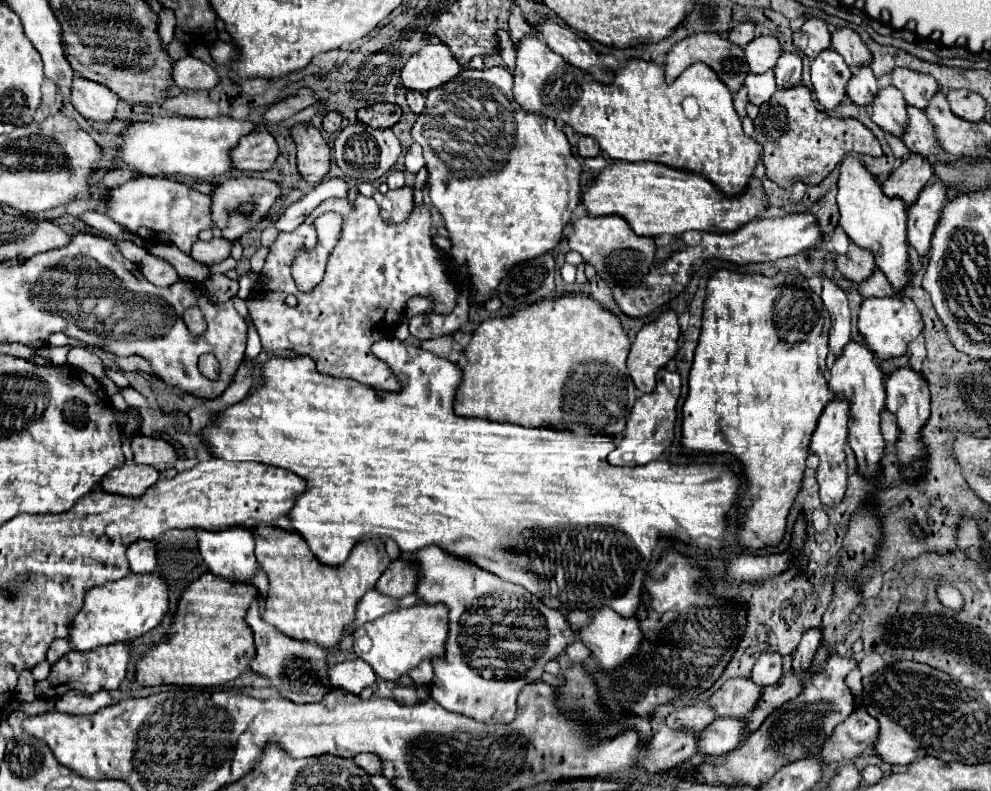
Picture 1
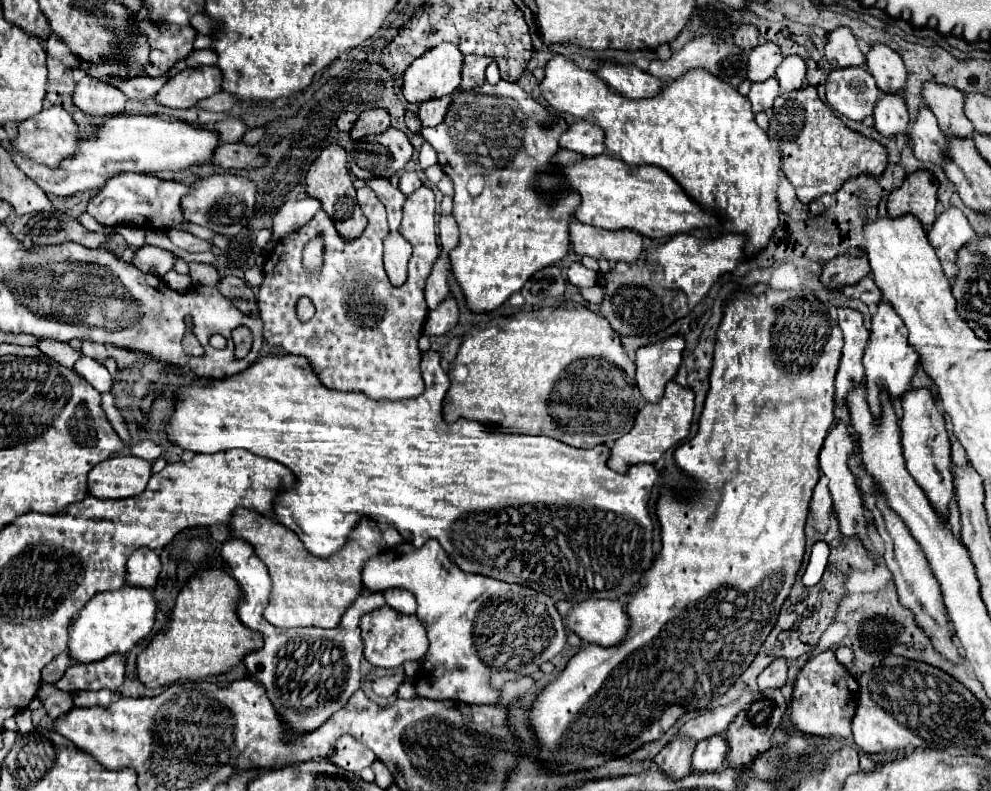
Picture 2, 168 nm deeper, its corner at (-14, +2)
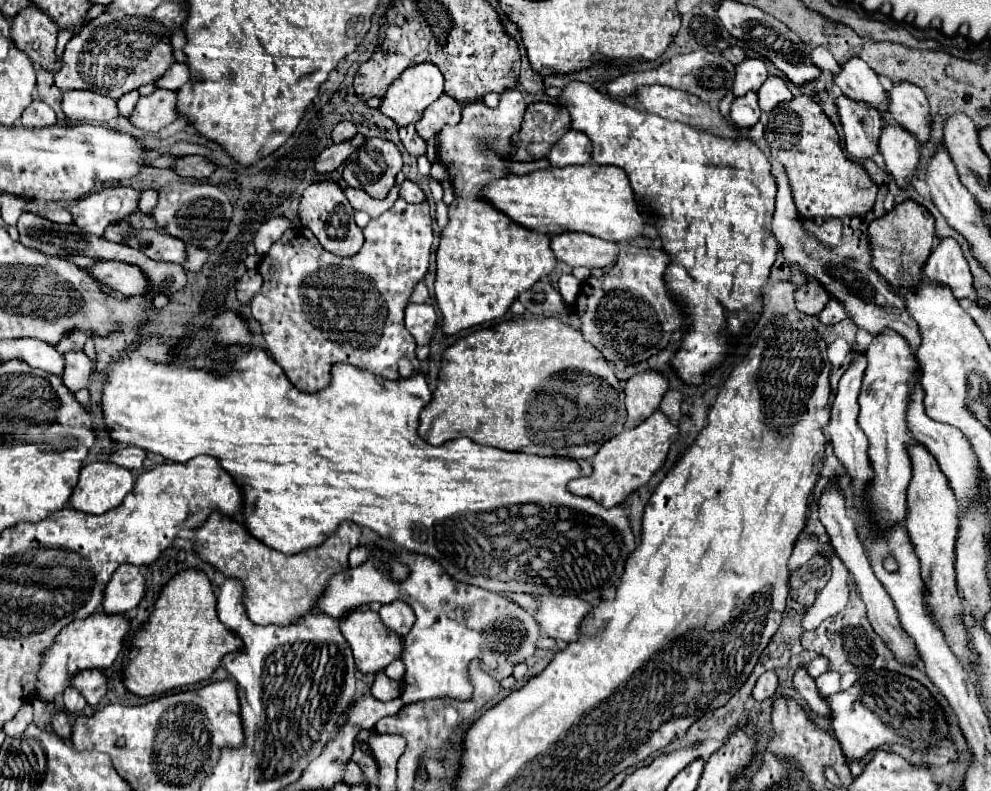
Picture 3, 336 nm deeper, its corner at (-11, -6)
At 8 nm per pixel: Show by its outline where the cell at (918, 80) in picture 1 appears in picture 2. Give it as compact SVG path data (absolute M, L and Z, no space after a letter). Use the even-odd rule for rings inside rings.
M924 83L924 101L936 115L940 129L946 137L972 139L974 127L964 115L964 93L954 87L944 87L938 83Z

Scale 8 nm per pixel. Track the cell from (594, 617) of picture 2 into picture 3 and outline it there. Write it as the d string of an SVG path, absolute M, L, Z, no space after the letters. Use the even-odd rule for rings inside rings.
M543 595L539 599L539 611L535 619L541 623L541 631L553 639L565 643L577 641L581 637L581 625L585 617L593 611L593 605L577 597L553 597Z

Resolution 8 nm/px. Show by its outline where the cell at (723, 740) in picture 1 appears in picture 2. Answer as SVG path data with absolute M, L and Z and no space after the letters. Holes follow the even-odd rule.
M714 735L706 741L700 741L692 753L692 773L720 771L726 761L726 739L724 735Z

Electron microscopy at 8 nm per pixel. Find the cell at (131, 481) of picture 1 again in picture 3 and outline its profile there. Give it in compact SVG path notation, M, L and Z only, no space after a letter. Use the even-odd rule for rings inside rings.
M87 463L71 495L71 505L83 513L103 515L105 511L119 507L133 487L135 477L129 469L115 463Z

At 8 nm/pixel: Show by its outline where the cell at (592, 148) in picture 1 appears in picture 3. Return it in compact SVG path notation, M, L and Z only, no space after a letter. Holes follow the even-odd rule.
M569 129L567 135L563 135L559 143L555 143L547 159L553 167L585 165L585 163L591 163L591 153L593 153L591 139L583 131Z

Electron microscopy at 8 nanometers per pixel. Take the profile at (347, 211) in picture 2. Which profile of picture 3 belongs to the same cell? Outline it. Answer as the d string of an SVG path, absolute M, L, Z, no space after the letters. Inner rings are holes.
M333 179L311 183L303 191L303 197L299 203L299 219L307 229L313 231L319 243L333 255L353 257L363 247L363 229L353 219L353 207L345 197L343 187Z

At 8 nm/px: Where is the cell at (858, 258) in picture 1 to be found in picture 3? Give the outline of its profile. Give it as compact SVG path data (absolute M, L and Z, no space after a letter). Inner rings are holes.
M817 279L805 281L795 293L797 309L807 315L819 315L819 311L823 311L823 307L827 305L829 299L831 299L829 291Z

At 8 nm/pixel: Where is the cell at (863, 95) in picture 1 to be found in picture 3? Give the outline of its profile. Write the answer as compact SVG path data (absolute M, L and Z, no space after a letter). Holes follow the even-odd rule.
M885 123L879 137L879 153L885 159L889 173L895 177L899 187L909 185L909 177L915 173L919 163L917 139L899 123Z

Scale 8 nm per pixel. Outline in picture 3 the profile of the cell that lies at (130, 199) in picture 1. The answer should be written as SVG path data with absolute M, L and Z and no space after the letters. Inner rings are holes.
M107 187L91 193L71 207L75 223L89 235L103 235L107 225L129 219L139 207L141 191L133 187Z

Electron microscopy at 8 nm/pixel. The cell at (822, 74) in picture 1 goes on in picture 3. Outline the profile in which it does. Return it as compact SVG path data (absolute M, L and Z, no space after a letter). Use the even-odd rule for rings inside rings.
M839 95L835 105L841 117L847 153L855 159L873 159L877 153L879 131L883 127L879 111L863 101L849 99L847 95Z

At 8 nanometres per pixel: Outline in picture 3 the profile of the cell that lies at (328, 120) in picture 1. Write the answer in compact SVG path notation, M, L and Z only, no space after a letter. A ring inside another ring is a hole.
M341 121L341 123L337 123L335 129L333 129L333 141L335 141L335 143L349 141L355 133L357 133L357 129L355 129L353 123L349 123L349 121Z

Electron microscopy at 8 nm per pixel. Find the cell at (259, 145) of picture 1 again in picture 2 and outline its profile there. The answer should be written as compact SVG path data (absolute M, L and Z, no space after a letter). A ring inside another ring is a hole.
M230 143L230 145L218 145L214 149L214 159L210 161L214 165L220 165L224 169L252 169L262 167L266 159L258 153L256 147L248 147L242 143Z

